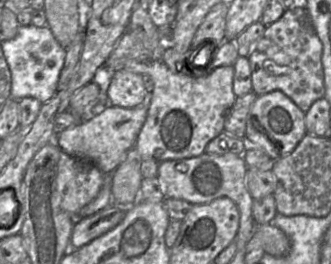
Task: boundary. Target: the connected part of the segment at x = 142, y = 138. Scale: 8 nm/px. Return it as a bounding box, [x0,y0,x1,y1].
[103,56,234,160]

